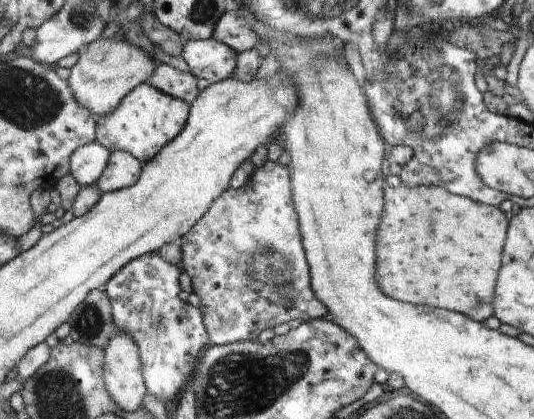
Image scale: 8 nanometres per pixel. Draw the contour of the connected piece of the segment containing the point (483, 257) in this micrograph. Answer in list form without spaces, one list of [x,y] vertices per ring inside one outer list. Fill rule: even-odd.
[[[402,184],[398,187],[388,187],[386,196],[388,196],[388,214],[384,214],[384,230],[380,230],[380,286],[384,286],[383,293],[390,298],[396,298],[397,301],[402,300],[402,302],[410,302],[410,304],[426,304],[426,306],[434,304],[438,308],[456,310],[456,312],[475,319],[477,323],[482,323],[489,316],[492,316],[494,314],[496,278],[498,278],[498,271],[500,270],[500,254],[502,254],[506,232],[508,232],[506,216],[492,205],[478,204],[478,202],[462,195],[452,194],[451,191],[442,186],[430,185],[426,187],[418,185],[409,187]]]

